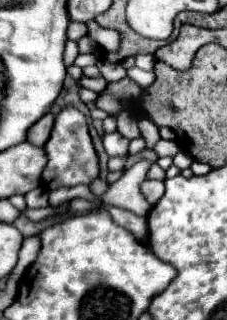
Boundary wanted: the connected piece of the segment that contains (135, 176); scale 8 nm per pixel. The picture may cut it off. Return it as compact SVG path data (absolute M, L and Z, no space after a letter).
M139 160L137 164L127 168L117 182L109 184L103 196L97 196L97 198L105 204L113 204L113 206L131 210L133 214L147 216L147 212L151 210L151 204L139 192L139 184L145 180L145 174L151 165L149 160Z

